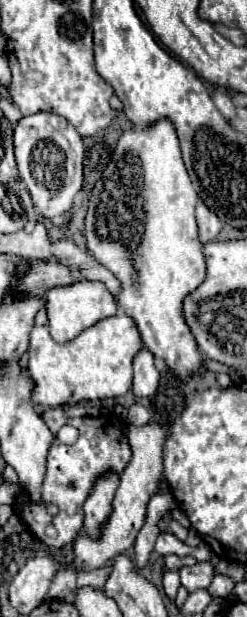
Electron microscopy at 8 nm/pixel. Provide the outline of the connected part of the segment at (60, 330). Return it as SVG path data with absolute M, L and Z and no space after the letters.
M78 281L68 287L54 287L46 293L46 311L48 311L48 329L54 341L66 343L78 337L84 329L96 325L98 321L116 315L116 301L112 293L100 281Z

